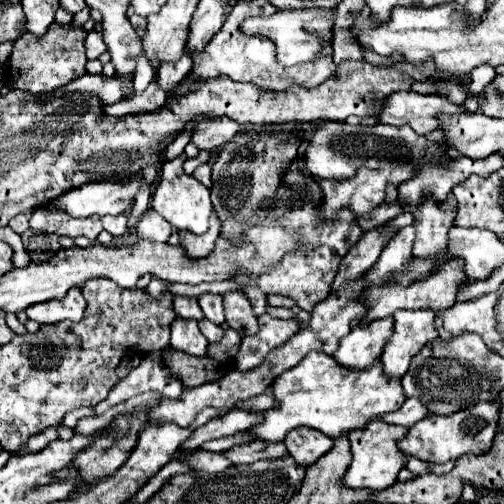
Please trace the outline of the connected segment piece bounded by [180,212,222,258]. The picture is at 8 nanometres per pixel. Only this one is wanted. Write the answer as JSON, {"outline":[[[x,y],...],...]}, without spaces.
{"outline":[[[214,212],[212,220],[210,220],[210,228],[208,228],[206,234],[196,236],[194,232],[180,230],[180,244],[188,250],[188,254],[192,258],[204,258],[214,250],[214,242],[220,236],[220,230],[222,230],[222,224],[220,224],[220,220],[218,220],[218,216]]]}

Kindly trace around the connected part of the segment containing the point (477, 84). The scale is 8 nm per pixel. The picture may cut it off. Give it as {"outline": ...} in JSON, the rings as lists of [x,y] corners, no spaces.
{"outline":[[[482,64],[480,68],[472,70],[472,82],[468,84],[470,94],[478,94],[486,84],[490,84],[496,78],[496,70],[488,64]]]}

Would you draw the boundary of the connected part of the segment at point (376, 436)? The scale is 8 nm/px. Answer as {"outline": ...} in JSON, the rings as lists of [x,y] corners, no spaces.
{"outline":[[[370,422],[362,430],[352,430],[348,434],[352,444],[352,464],[344,476],[344,484],[350,488],[370,488],[370,490],[384,490],[396,482],[398,472],[406,466],[406,456],[398,450],[398,440],[406,436],[406,426],[394,426],[386,422]]]}

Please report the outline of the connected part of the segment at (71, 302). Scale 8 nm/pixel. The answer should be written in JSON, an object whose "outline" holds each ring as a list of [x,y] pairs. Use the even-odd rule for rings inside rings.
{"outline":[[[80,287],[70,288],[64,298],[60,300],[48,300],[44,304],[34,304],[26,308],[26,314],[30,320],[38,324],[56,324],[62,320],[80,322],[84,316],[86,300],[84,300]]]}

